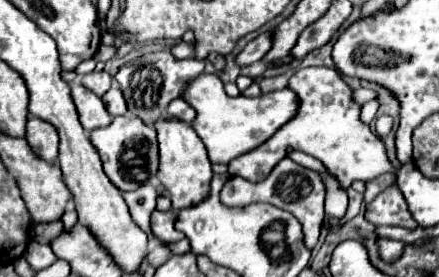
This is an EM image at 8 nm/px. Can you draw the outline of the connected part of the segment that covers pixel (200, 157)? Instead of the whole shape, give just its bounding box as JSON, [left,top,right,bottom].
[155,117,213,211]

